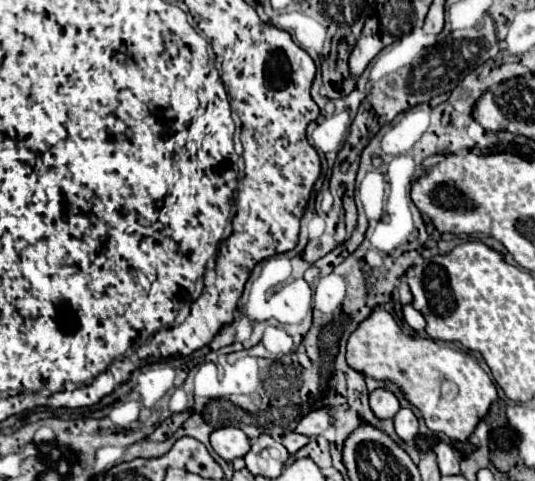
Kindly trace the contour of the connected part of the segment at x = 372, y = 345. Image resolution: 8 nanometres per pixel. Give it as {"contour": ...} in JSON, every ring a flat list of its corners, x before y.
{"contour":[[377,307,349,337,347,343,347,363,351,369,359,371,365,377,373,377,379,381,391,381,401,389,401,395,405,401,411,403,411,407,421,411,421,417,425,425,433,433,443,433,451,441,467,441,477,427,477,423,487,415,489,405,497,399,497,387,491,381,491,377,479,367,479,363,469,357,467,353,461,353,457,349,445,347,435,343,433,339,409,339,401,327,395,323,391,313]]}

